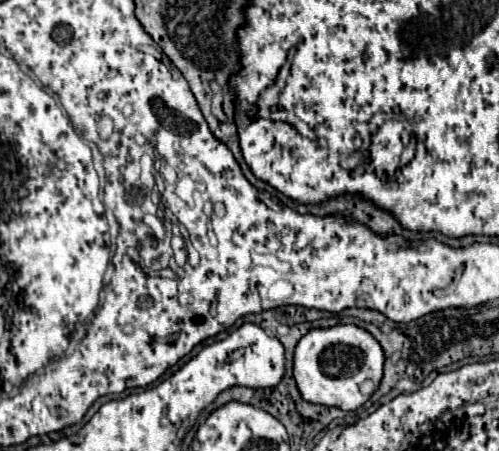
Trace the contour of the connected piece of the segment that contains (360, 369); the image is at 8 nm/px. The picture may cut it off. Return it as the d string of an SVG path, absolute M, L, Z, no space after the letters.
M336 325L328 329L310 329L296 345L294 379L304 401L354 411L368 401L360 385L364 381L380 383L384 369L384 351L380 343L358 325Z

